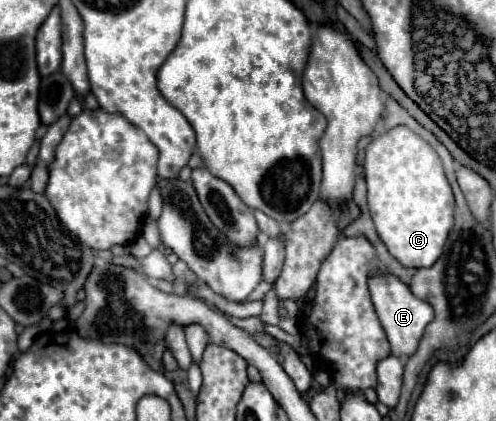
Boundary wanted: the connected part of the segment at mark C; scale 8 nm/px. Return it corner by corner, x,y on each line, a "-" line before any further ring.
397,125
375,137
365,151
367,203
379,239
403,267
431,267
453,227
455,197
435,149
411,129

